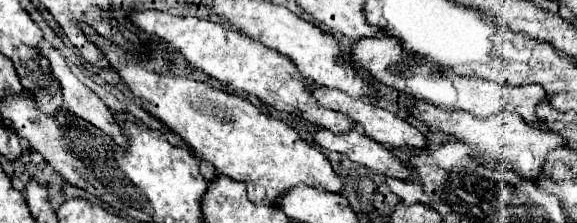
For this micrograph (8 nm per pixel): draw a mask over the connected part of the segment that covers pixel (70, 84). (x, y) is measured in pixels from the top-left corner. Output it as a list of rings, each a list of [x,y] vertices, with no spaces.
[[[40,46],[38,50],[44,58],[50,60],[52,74],[58,78],[58,82],[62,86],[64,108],[72,110],[74,114],[78,114],[86,122],[92,122],[96,128],[104,130],[120,146],[126,146],[126,138],[120,134],[120,126],[116,124],[112,112],[86,84],[82,84],[76,78],[76,74],[70,70],[70,66],[66,62],[66,56],[52,46]]]

